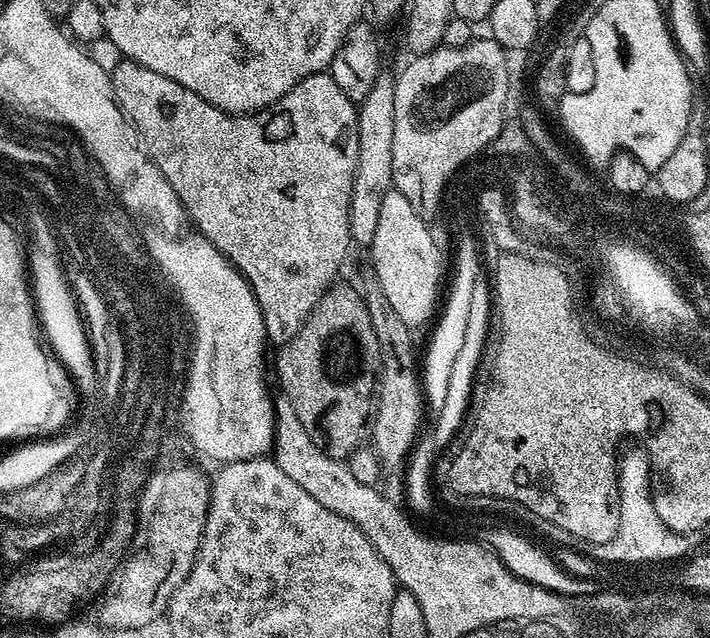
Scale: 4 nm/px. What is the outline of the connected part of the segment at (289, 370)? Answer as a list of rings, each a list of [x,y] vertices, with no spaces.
[[[333,283],[324,293],[298,334],[294,334],[290,342],[279,345],[276,376],[280,379],[279,391],[288,399],[290,406],[294,406],[294,414],[298,414],[298,422],[306,426],[306,434],[310,434],[313,442],[335,460],[347,461],[352,451],[369,439],[370,425],[377,407],[381,359],[378,337],[359,287],[352,285],[351,288],[340,283]]]

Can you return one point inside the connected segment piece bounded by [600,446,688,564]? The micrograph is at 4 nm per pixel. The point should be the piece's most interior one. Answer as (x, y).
(641, 534)

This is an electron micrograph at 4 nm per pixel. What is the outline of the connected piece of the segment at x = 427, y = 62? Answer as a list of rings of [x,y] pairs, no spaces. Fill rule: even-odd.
[[[473,38],[468,43],[449,48],[441,46],[411,57],[412,61],[396,76],[394,86],[394,174],[392,183],[395,191],[410,198],[410,206],[418,211],[429,210],[436,204],[444,179],[462,156],[452,156],[454,150],[444,150],[454,138],[482,138],[488,140],[500,122],[500,104],[504,100],[504,85],[510,79],[508,64],[504,61],[505,49],[495,40]]]

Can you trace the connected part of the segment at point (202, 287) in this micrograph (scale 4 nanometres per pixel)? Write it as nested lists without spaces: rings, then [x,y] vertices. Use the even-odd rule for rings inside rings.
[[[157,234],[147,237],[146,247],[153,265],[160,267],[160,272],[172,283],[171,291],[187,301],[195,317],[196,355],[190,358],[186,370],[198,368],[198,380],[194,374],[186,374],[186,385],[182,396],[186,400],[183,418],[186,419],[188,442],[204,456],[220,460],[221,465],[233,464],[239,460],[264,458],[273,451],[276,439],[276,410],[273,397],[268,397],[268,384],[264,381],[264,319],[256,301],[256,295],[247,280],[232,267],[232,263],[216,249],[205,236],[191,234]]]

